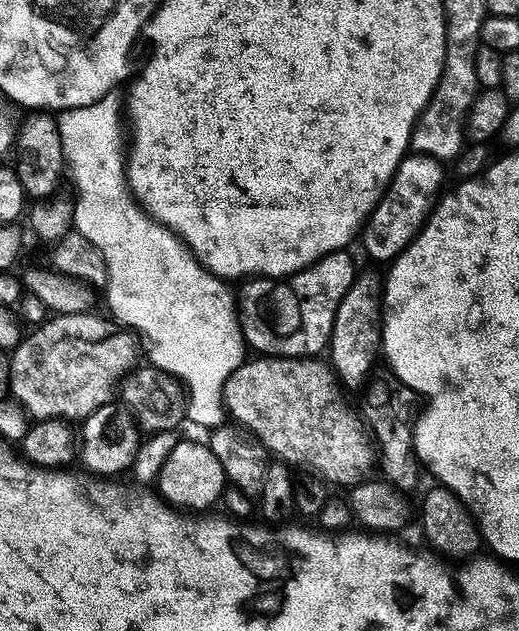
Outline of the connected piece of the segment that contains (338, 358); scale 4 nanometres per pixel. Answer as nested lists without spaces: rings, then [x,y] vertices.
[[[361,273],[353,280],[350,292],[346,292],[346,296],[342,296],[342,304],[338,304],[338,312],[334,316],[332,325],[332,335],[328,337],[326,347],[330,365],[342,387],[359,391],[369,381],[370,375],[373,373],[373,371],[371,372],[372,361],[378,358],[380,350],[381,321],[381,279],[375,278],[372,274]]]

